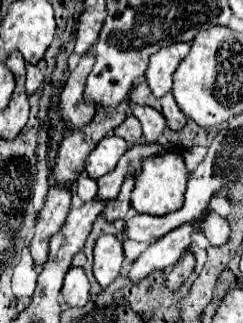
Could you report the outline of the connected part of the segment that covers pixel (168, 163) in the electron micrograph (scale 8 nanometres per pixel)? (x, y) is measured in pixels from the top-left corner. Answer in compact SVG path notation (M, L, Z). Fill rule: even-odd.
M166 151L154 157L146 157L142 161L142 171L138 173L136 185L132 191L132 207L148 215L164 215L164 213L180 209L184 203L186 179L188 179L188 169L180 153Z

